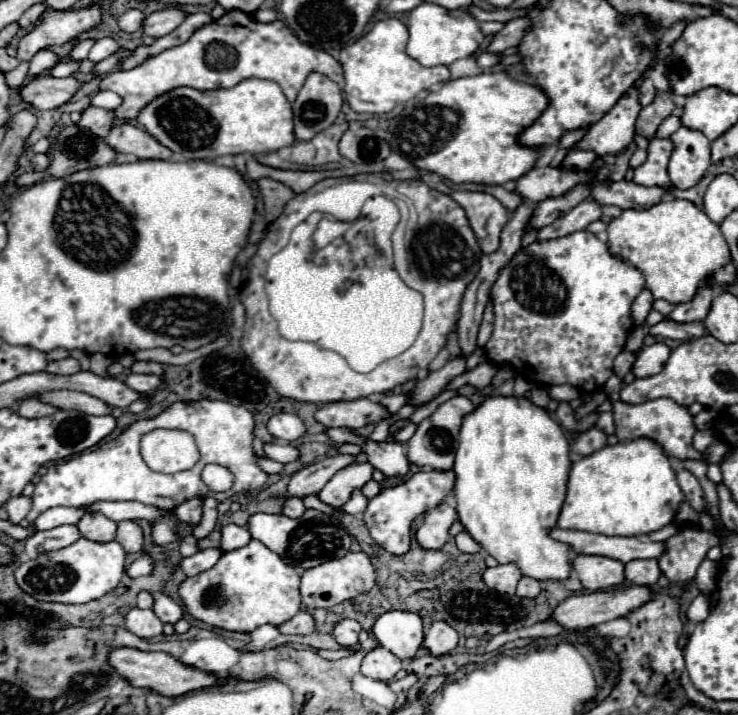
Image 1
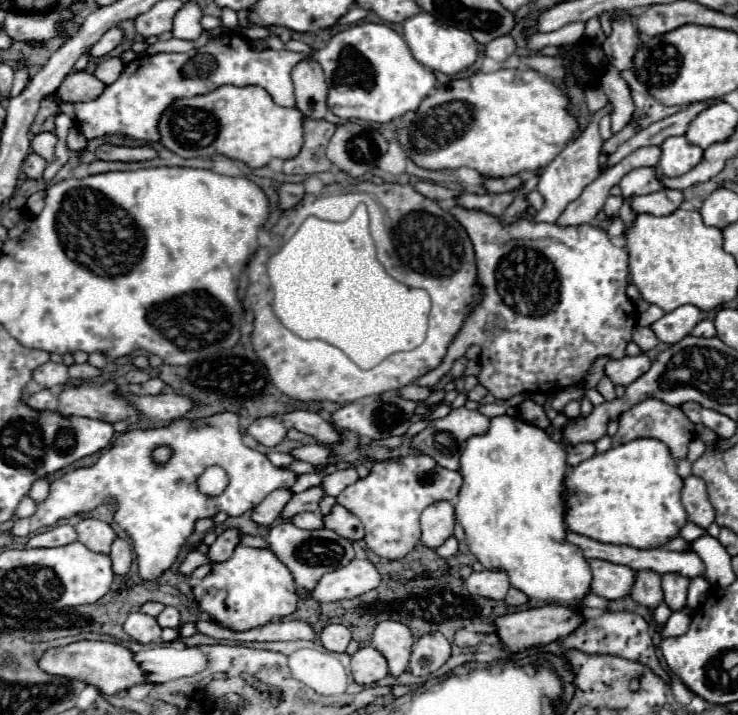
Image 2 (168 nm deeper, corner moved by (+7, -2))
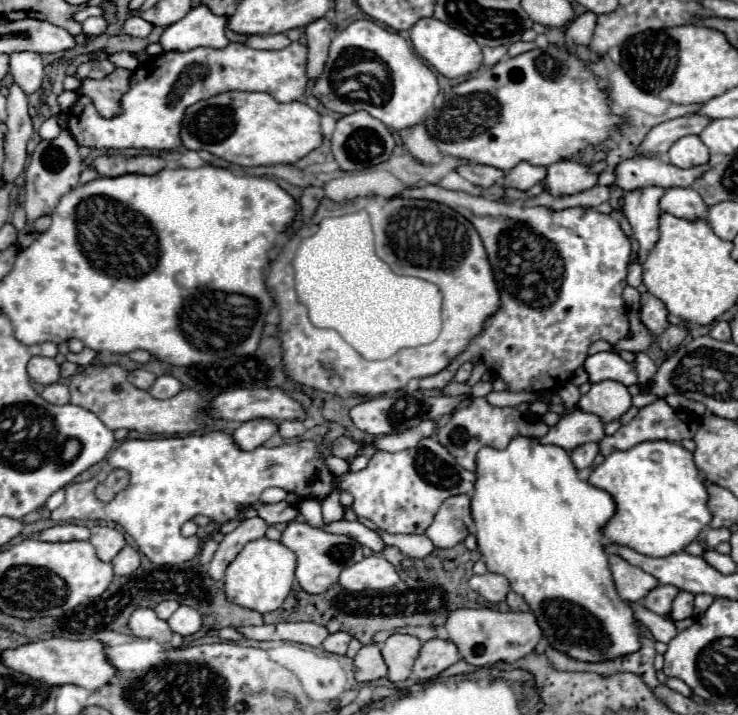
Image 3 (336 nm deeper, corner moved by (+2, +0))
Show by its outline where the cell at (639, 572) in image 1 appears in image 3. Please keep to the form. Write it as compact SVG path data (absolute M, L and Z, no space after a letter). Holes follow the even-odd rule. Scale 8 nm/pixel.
M656 586L644 600L642 600L642 606L652 610L654 614L660 614L660 616L666 616L672 608L672 600L676 598L680 590L676 586Z

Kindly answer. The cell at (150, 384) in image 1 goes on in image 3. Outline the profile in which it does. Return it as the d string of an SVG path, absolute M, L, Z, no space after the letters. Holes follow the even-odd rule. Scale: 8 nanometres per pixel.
M164 374L164 376L160 376L160 378L154 382L154 386L152 386L148 392L150 392L152 396L164 400L164 398L176 396L180 390L182 390L182 382L176 380L174 376L170 376L170 374Z

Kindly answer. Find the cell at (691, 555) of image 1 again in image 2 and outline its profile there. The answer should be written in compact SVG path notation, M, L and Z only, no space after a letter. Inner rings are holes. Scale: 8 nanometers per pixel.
M663 574L661 576L661 584L663 584L663 594L665 594L665 602L671 610L681 610L687 604L687 588L689 588L689 578L681 576L681 574Z

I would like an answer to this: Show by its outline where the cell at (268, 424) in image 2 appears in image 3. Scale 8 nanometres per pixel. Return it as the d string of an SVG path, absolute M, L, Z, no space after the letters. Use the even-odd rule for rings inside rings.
M248 420L248 422L242 422L240 428L236 428L232 432L232 440L242 450L254 450L254 448L262 446L276 432L278 432L278 428L272 422Z

